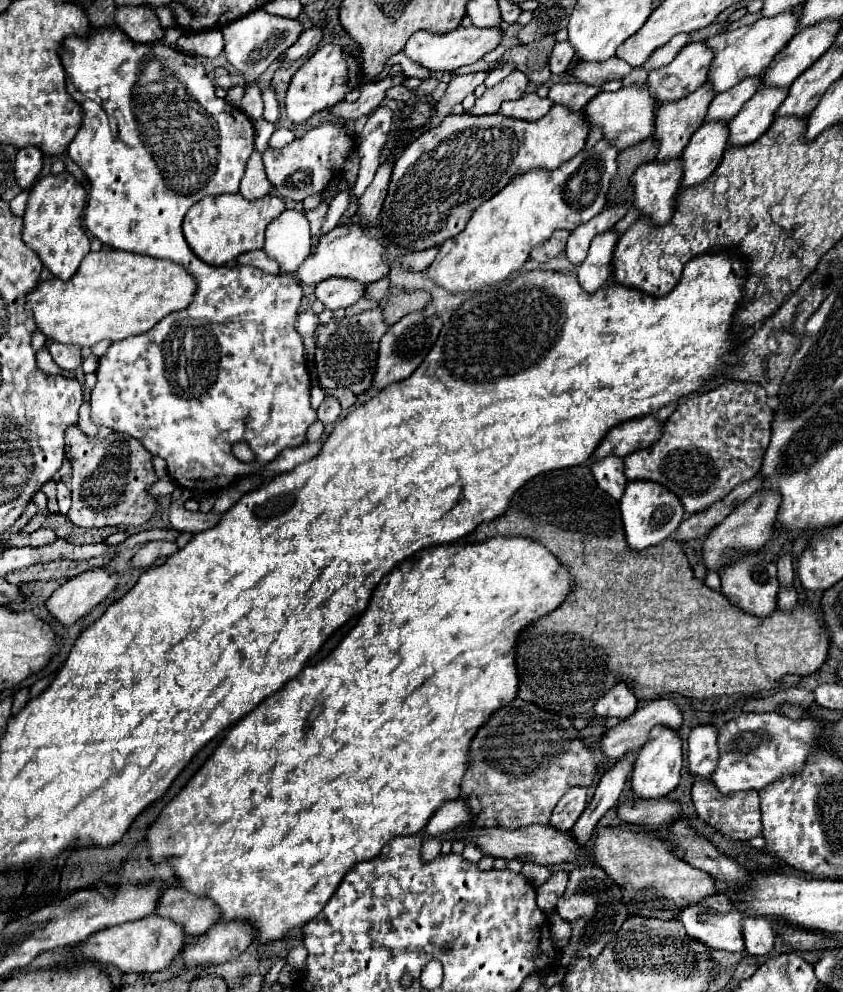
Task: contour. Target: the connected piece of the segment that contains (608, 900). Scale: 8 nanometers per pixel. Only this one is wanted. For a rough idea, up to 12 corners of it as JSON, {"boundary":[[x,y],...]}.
{"boundary":[[599,866],[571,870],[557,912],[571,956],[597,958],[627,920],[623,888]]}

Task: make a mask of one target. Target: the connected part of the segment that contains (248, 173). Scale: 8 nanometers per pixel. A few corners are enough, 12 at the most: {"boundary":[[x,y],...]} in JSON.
{"boundary":[[253,152],[241,180],[247,200],[265,198],[271,182],[261,156]]}

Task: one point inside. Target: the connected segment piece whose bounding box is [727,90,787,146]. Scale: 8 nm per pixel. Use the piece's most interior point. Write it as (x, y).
(755, 117)

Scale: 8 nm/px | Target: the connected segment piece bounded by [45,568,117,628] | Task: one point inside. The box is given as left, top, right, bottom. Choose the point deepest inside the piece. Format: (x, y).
(77, 596)

